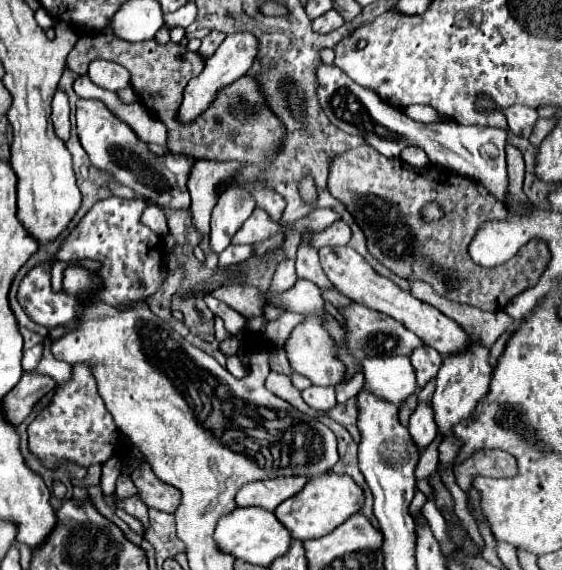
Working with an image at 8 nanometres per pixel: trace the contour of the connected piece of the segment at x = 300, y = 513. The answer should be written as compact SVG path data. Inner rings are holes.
M333 472L309 478L305 488L297 492L295 496L287 498L275 508L275 516L295 540L309 540L309 538L321 538L335 530L339 524L343 524L349 516L357 514L363 506L363 490L349 478L349 476L339 476Z

